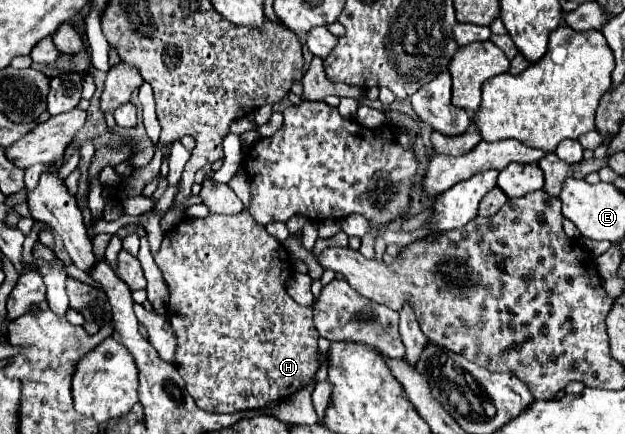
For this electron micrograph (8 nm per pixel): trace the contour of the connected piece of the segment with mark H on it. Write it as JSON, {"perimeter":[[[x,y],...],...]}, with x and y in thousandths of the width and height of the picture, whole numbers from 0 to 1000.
{"perimeter":[[[394,482],[381,495],[342,495],[342,491],[336,491],[326,505],[294,500],[291,514],[285,514],[285,523],[262,537],[259,569],[256,569],[253,588],[246,592],[246,601],[259,620],[262,647],[266,647],[269,671],[272,671],[266,730],[272,735],[272,749],[275,749],[278,772],[282,772],[282,846],[285,846],[288,869],[298,882],[301,906],[310,915],[314,933],[323,947],[378,952],[378,947],[390,947],[390,942],[419,942],[432,924],[451,924],[451,919],[464,915],[470,901],[483,896],[483,887],[493,887],[502,873],[506,846],[502,846],[502,836],[496,836],[496,827],[502,823],[502,809],[509,804],[509,763],[499,744],[499,707],[483,707],[483,703],[470,698],[470,689],[458,675],[458,647],[470,629],[464,588],[445,551],[438,551],[416,514],[410,514],[400,500],[400,491]]]}

